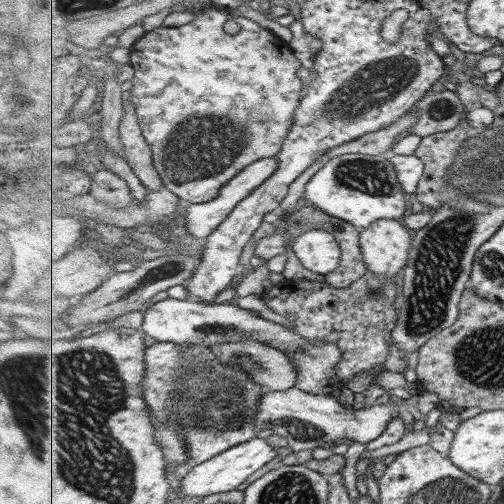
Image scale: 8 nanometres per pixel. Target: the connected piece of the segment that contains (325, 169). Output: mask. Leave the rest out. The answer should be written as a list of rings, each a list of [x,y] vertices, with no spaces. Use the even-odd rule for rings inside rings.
[[[355,153],[343,154],[343,156],[337,156],[337,158],[325,160],[324,166],[319,168],[305,185],[304,196],[307,203],[313,203],[315,207],[323,209],[329,215],[351,222],[361,229],[369,228],[369,226],[381,220],[403,220],[409,213],[407,191],[405,191],[403,183],[399,181],[399,173],[389,159],[389,155],[375,156]]]

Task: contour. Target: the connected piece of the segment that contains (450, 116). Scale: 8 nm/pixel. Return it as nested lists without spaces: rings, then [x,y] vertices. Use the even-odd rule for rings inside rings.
[[[452,87],[439,92],[429,90],[411,111],[417,113],[419,121],[412,126],[409,134],[417,134],[421,138],[454,130],[467,113],[461,97]]]

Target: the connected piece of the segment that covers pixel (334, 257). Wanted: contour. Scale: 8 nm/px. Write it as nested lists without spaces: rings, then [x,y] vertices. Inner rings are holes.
[[[307,230],[294,241],[295,255],[302,266],[327,277],[339,269],[342,248],[334,234],[327,230]]]

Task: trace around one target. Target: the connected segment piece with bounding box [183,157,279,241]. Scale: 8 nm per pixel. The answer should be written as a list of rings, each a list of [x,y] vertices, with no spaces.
[[[271,157],[266,160],[253,162],[252,165],[247,166],[245,170],[241,171],[232,181],[229,181],[224,188],[221,188],[218,197],[204,202],[201,204],[190,204],[186,209],[184,216],[184,226],[195,237],[198,237],[201,241],[204,241],[214,230],[219,228],[219,225],[233,212],[233,209],[244,198],[247,198],[258,186],[261,186],[266,179],[273,176],[275,170],[279,168],[279,161],[277,157]]]

